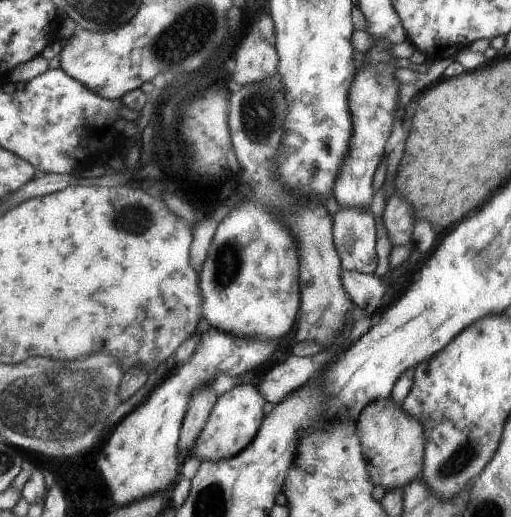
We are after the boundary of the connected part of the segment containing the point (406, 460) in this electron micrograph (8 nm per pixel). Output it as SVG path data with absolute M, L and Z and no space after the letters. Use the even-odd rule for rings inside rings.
M390 396L385 400L377 400L367 404L359 412L357 424L359 444L362 448L363 458L367 462L367 474L373 486L381 486L385 492L403 488L411 480L415 480L422 472L423 449L425 448L425 435L421 424L401 410L401 404L391 402Z

